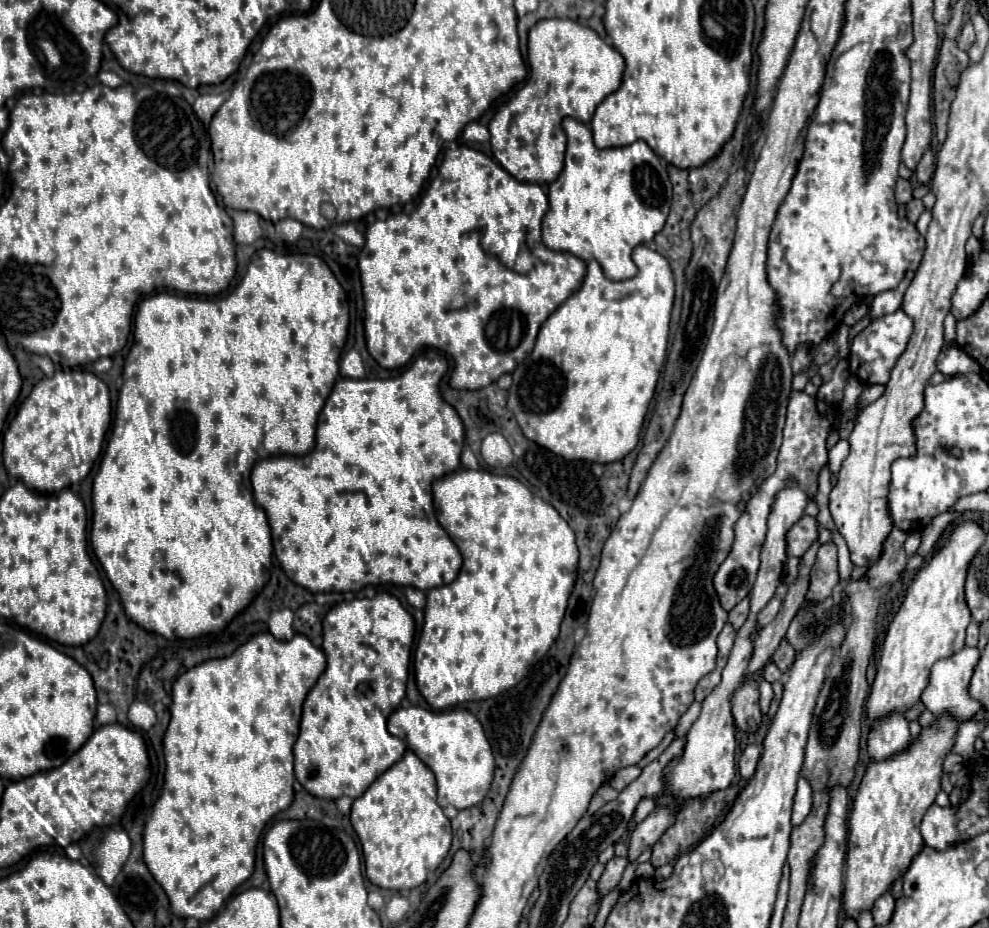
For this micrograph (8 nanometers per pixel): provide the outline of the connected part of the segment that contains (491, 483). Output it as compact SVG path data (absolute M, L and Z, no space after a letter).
M459 468L433 482L433 506L439 524L461 550L463 566L451 584L427 592L425 624L413 664L417 688L429 706L449 710L457 704L493 698L513 688L547 654L559 636L559 624L577 576L579 552L575 532L559 512L511 476Z

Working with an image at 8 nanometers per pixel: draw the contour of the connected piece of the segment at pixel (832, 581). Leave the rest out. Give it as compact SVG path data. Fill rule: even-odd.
M833 542L821 544L817 552L817 560L811 568L811 580L805 600L809 604L819 604L829 598L839 582L837 574L837 546Z

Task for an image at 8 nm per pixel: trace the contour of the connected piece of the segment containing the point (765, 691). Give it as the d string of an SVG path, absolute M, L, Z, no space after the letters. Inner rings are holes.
M761 680L761 682L759 682L759 692L761 692L761 698L759 698L761 712L767 714L769 704L771 704L771 700L773 700L773 688L771 688L771 684L769 684L767 680Z

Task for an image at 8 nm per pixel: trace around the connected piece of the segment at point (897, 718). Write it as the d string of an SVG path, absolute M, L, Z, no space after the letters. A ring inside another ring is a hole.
M891 712L889 716L873 720L869 724L867 750L873 760L885 760L893 756L907 748L909 742L911 742L909 722L899 712Z

